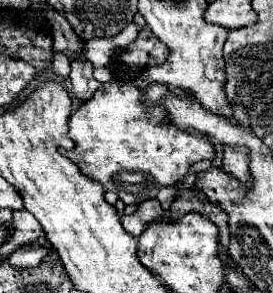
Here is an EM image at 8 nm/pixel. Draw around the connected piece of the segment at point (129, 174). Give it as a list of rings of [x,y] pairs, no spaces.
[[[127,81],[101,83],[91,101],[85,101],[69,119],[69,137],[75,139],[75,149],[65,151],[67,157],[81,157],[77,161],[81,173],[93,177],[103,189],[119,193],[123,203],[143,203],[155,199],[161,187],[177,185],[189,171],[189,167],[203,159],[215,159],[213,143],[205,137],[195,137],[175,125],[171,125],[166,110],[147,107],[142,103],[140,90]]]

